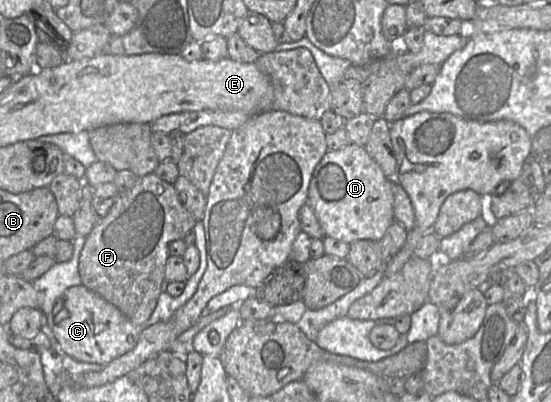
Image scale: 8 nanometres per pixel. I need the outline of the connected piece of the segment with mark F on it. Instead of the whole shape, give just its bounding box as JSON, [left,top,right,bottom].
[78,173,196,325]

